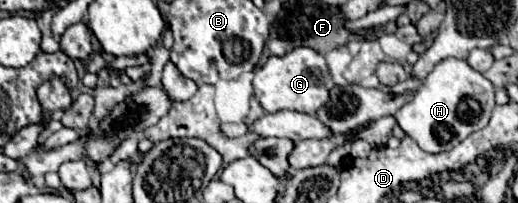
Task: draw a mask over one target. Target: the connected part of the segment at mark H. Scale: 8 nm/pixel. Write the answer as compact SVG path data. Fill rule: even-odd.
M443 59L425 77L423 85L417 89L413 99L405 103L395 119L401 129L411 135L417 145L427 153L441 153L453 149L471 133L483 129L489 123L491 111L495 107L495 89L489 79L479 71L469 67L463 59Z

